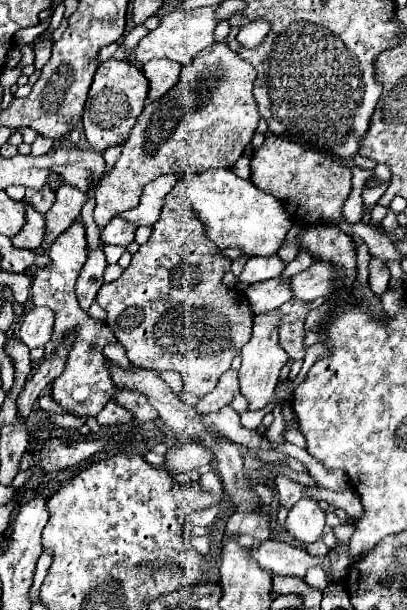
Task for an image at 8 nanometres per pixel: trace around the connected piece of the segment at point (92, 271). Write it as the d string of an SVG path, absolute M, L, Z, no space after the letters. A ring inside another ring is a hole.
M99 240L99 246L87 252L87 262L83 264L77 284L75 284L75 294L77 294L79 306L85 312L95 302L95 296L97 296L99 288L103 286L103 270L105 268L107 268L107 260L103 254L103 240Z

